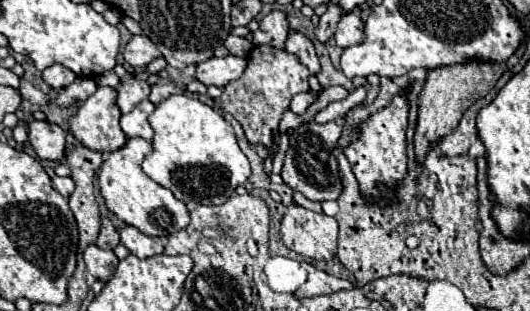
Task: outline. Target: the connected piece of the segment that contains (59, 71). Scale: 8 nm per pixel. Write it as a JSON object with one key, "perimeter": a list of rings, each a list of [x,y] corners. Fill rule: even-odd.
{"perimeter":[[[51,65],[51,67],[47,67],[47,69],[43,71],[43,81],[45,81],[49,87],[53,87],[55,91],[59,91],[59,89],[63,89],[65,85],[73,83],[75,77],[77,77],[77,75],[75,75],[71,69],[63,67],[63,65]]]}

